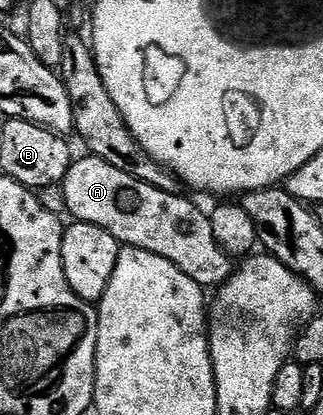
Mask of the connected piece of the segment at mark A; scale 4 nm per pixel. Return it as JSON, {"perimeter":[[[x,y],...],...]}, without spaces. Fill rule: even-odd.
{"perimeter":[[[88,153],[85,159],[77,158],[68,168],[62,178],[64,187],[64,207],[72,214],[71,218],[77,223],[89,223],[98,225],[98,229],[104,229],[116,238],[117,243],[125,247],[137,247],[146,249],[166,261],[170,261],[182,273],[189,275],[201,288],[215,288],[224,282],[234,270],[233,260],[212,242],[211,234],[206,228],[205,220],[200,219],[196,207],[188,199],[176,195],[172,191],[163,191],[146,181],[136,179],[130,173],[102,161],[98,156]]]}

